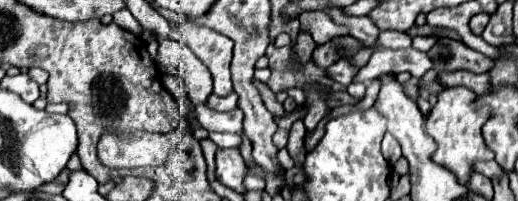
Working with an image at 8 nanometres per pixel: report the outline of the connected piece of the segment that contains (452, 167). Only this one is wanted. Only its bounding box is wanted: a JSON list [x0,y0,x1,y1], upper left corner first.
[426,86,494,184]

